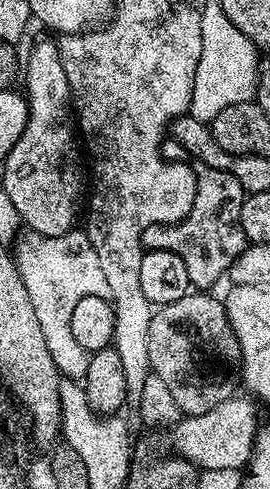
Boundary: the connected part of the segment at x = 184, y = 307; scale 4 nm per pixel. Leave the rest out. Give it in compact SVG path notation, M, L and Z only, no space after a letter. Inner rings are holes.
M191 294L180 298L180 302L161 305L152 318L152 326L148 328L148 358L153 375L166 383L168 391L176 397L176 406L180 406L183 417L208 414L208 410L220 406L220 402L231 400L240 388L240 342L232 330L225 303L210 295L214 294Z

